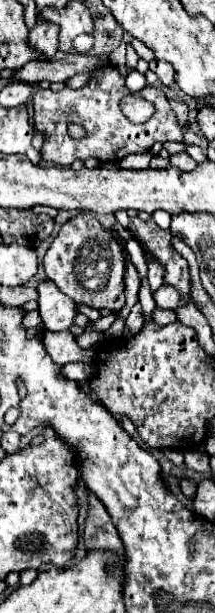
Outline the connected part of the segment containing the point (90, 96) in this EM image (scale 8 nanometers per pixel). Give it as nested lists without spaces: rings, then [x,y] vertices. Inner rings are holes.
[[[109,65],[107,69],[99,71],[93,75],[91,83],[81,87],[81,89],[61,89],[61,91],[51,91],[51,89],[35,89],[33,93],[33,125],[37,131],[45,133],[45,143],[41,147],[41,159],[51,161],[55,165],[71,165],[75,159],[97,159],[97,161],[121,161],[129,153],[143,153],[153,147],[153,143],[165,143],[165,141],[183,141],[183,129],[177,123],[177,117],[165,97],[165,93],[157,87],[143,87],[137,95],[151,101],[155,105],[155,113],[149,121],[135,125],[131,123],[119,107],[119,101],[131,95],[131,91],[125,87],[125,79],[119,75],[115,65]],[[69,123],[79,123],[85,127],[87,135],[85,139],[71,139],[67,133]]]

